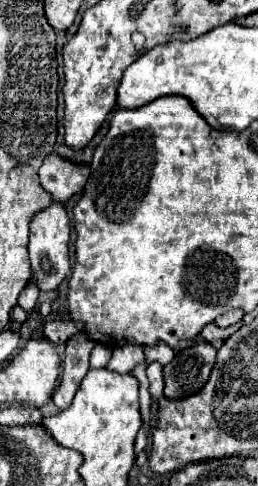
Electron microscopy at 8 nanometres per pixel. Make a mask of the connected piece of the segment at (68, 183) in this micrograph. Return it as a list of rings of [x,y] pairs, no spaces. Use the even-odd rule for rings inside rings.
[[[55,150],[49,152],[43,166],[39,168],[41,186],[53,196],[57,202],[67,202],[73,194],[81,192],[85,180],[89,178],[89,166],[71,162],[59,156]]]

